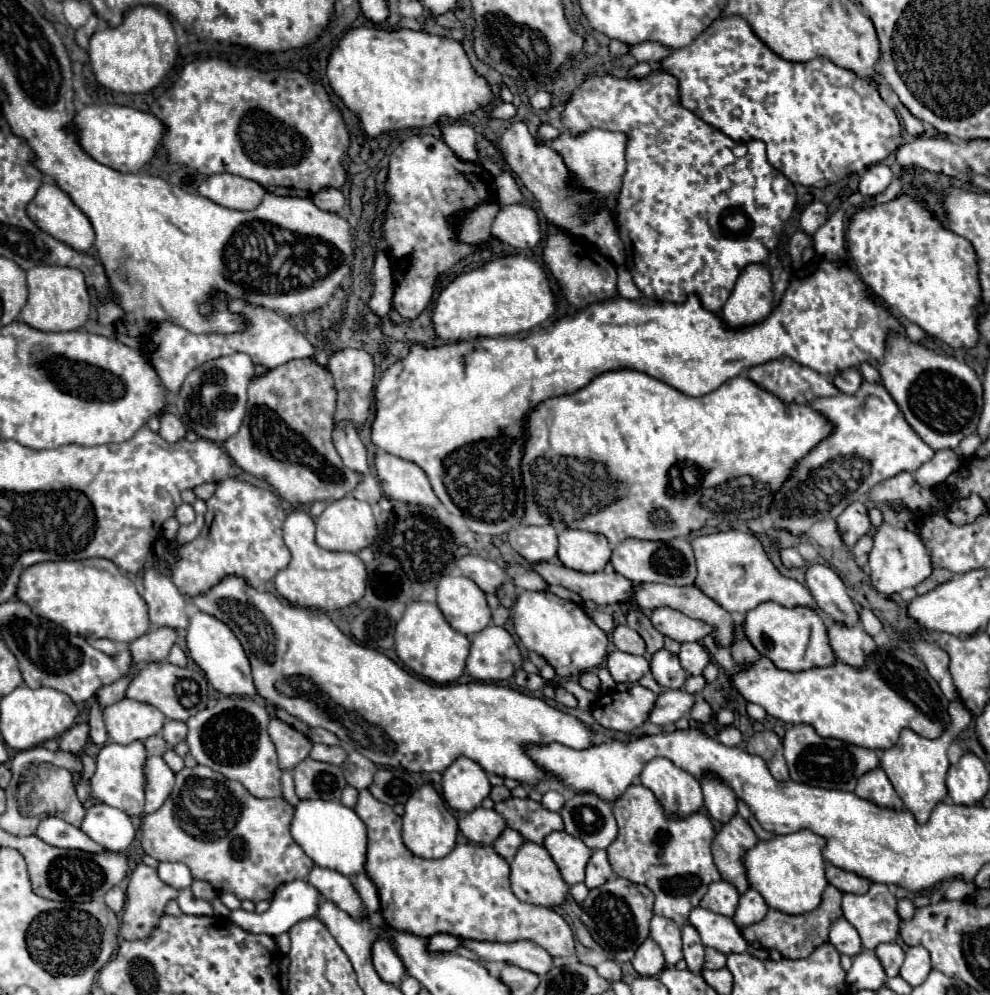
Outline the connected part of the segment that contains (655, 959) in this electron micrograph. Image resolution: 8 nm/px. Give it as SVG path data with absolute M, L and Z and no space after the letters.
M648 938L638 950L636 956L632 958L632 966L640 976L658 976L660 970L664 970L664 954L660 946Z

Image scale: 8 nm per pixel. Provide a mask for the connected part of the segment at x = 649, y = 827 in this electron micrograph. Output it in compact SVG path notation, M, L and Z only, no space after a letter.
M632 784L612 808L618 822L618 838L606 852L614 874L634 884L648 886L656 896L654 914L684 926L690 910L696 908L700 898L708 892L708 886L722 880L712 858L712 840L716 832L710 818L696 812L684 820L670 820L654 794L642 784Z

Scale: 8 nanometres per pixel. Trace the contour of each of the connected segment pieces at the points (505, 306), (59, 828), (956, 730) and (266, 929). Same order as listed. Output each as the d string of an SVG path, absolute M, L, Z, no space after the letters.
M504 256L482 268L454 278L438 296L432 324L438 338L448 342L494 338L502 334L528 332L554 314L554 294L546 272L526 256Z
M46 816L40 822L36 836L40 836L50 846L58 846L58 848L76 848L76 850L84 850L84 852L102 852L104 850L100 844L92 842L92 838L88 838L80 828L64 822L62 818L56 818L56 816Z
M951 701L947 708L948 713L961 713L961 726L960 722L955 719L952 725L949 725L942 736L938 736L936 740L930 738L922 738L912 730L902 730L898 742L882 752L882 762L880 768L886 772L888 780L892 782L894 790L898 792L898 796L904 802L904 808L910 810L916 818L916 822L926 824L934 806L940 804L948 790L946 790L946 772L948 772L948 758L946 758L946 750L948 746L955 741L956 736L964 731L972 719L971 712L960 701Z
M294 880L294 882L288 882L284 886L280 886L272 898L272 904L266 912L262 914L256 914L256 912L246 912L246 910L234 910L230 914L232 922L236 922L240 928L248 930L248 932L254 932L254 934L268 934L272 938L276 938L278 934L290 930L296 922L304 920L304 918L310 918L314 916L318 910L318 890L314 886L310 886L306 880Z

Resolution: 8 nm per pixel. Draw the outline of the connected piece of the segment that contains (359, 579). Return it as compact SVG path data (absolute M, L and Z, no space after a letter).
M294 510L288 514L284 522L284 542L292 552L292 560L288 568L280 570L274 578L276 590L282 598L286 598L292 606L302 608L318 608L324 612L332 612L338 608L346 608L358 602L364 596L366 588L366 568L356 554L348 552L330 552L314 542L314 520L302 512Z

